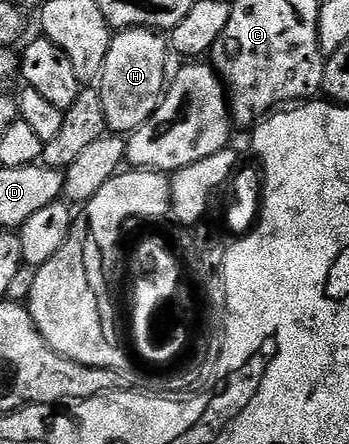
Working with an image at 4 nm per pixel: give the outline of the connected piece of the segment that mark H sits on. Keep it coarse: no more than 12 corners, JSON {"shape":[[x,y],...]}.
{"shape":[[151,28],[110,39],[99,81],[110,133],[155,114],[171,48]]}

